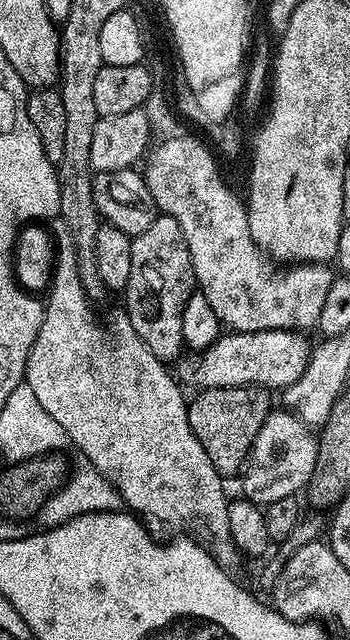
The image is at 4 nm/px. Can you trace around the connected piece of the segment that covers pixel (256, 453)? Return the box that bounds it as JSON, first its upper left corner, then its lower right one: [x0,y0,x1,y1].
[241,407,318,507]

